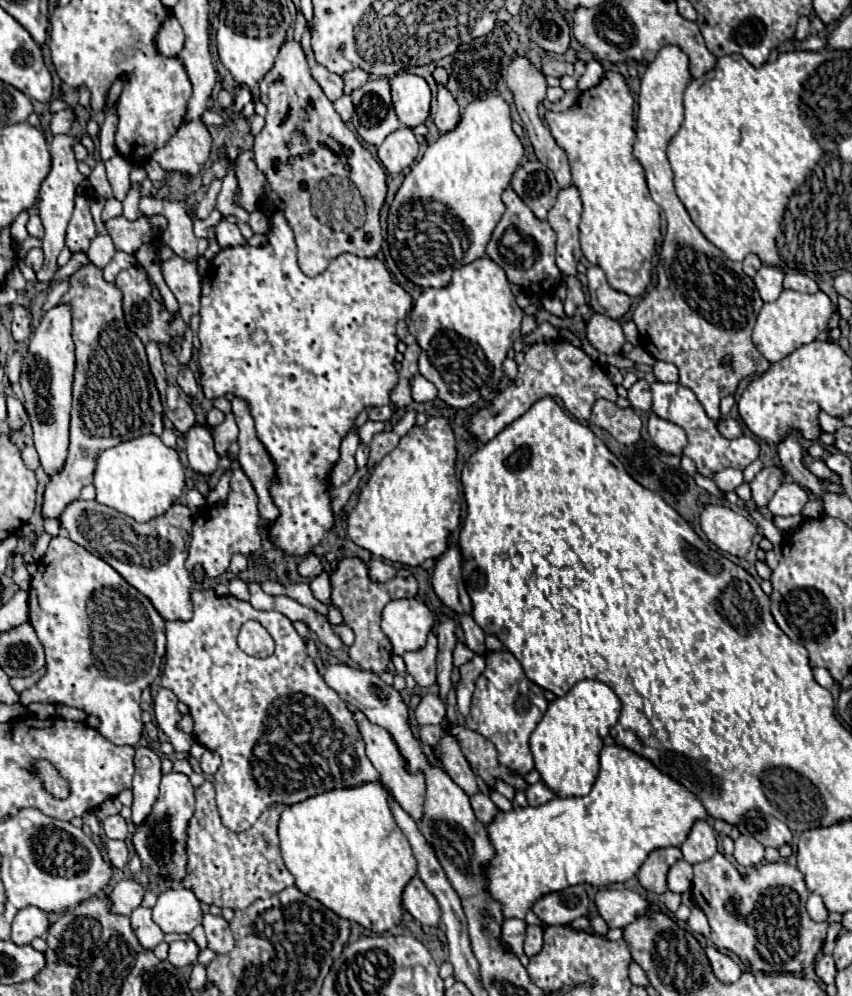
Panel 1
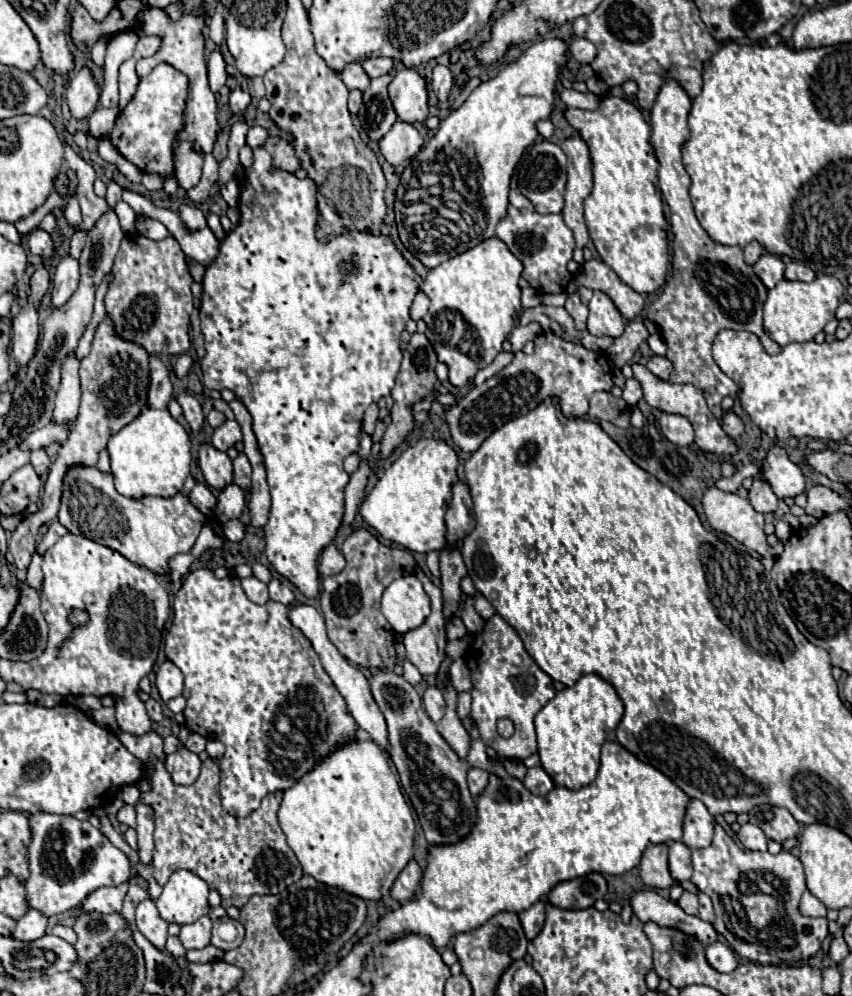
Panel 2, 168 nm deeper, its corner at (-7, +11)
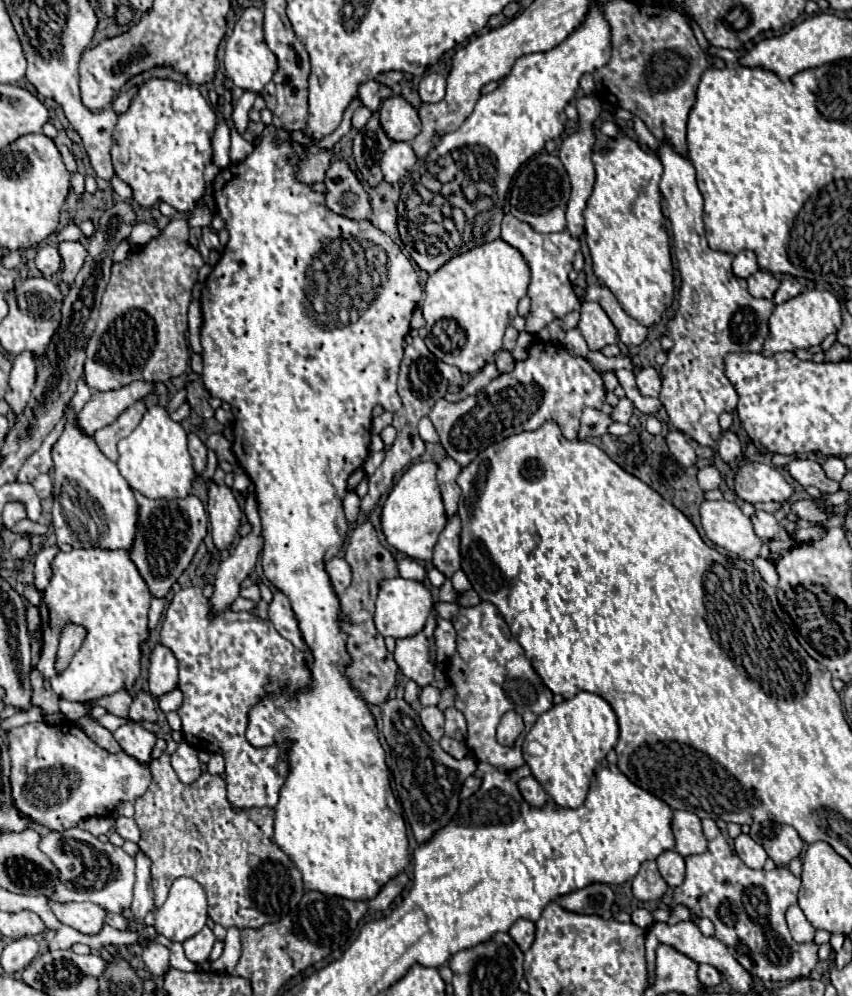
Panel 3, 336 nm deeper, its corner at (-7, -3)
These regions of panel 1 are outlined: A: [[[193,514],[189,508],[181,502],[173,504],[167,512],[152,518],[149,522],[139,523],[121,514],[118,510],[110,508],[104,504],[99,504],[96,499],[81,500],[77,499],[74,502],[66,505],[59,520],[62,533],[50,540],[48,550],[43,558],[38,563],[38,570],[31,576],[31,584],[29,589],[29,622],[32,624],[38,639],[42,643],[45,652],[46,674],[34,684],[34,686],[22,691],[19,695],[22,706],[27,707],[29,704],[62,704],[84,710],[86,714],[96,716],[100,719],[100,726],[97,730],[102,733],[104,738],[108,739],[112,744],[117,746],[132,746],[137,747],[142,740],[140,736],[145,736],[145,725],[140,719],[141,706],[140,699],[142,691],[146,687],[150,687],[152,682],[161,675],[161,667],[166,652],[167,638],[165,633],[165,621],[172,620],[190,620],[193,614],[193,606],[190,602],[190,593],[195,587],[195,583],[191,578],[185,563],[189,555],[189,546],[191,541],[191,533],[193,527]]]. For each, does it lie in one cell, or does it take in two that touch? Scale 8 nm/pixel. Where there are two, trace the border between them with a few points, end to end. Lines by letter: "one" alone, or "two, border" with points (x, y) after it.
A: two, border (62, 532), (92, 554), (97, 554), (101, 557), (128, 583), (143, 593), (164, 621)

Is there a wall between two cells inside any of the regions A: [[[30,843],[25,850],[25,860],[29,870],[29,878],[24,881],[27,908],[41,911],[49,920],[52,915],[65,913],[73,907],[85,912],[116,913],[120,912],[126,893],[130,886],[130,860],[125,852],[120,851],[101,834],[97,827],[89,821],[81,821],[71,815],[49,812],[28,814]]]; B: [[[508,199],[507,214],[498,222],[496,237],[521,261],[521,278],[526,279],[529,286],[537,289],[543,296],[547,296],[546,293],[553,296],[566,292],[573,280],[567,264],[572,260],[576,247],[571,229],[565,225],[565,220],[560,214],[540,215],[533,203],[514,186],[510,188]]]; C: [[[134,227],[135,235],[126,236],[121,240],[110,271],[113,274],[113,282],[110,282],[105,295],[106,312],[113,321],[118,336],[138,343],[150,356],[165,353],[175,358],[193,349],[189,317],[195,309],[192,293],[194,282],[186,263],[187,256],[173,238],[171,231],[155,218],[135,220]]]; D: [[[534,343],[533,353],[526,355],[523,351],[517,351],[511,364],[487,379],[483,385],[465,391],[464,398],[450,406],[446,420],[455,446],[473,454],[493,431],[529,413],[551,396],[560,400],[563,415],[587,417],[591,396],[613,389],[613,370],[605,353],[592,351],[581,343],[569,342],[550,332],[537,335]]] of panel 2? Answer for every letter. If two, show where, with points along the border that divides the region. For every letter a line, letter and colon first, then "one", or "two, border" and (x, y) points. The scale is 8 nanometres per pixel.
A: two, border (128, 882), (101, 886), (93, 890), (81, 902), (80, 907)
B: one
C: two, border (135, 235), (147, 236), (153, 240), (161, 240), (165, 237), (172, 238)
D: one

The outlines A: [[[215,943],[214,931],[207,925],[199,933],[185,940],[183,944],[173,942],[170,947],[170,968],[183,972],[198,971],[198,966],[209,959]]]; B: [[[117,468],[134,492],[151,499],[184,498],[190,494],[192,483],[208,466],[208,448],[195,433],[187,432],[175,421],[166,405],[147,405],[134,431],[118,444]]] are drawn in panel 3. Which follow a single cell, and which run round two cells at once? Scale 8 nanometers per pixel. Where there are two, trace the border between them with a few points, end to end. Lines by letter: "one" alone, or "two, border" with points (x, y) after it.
A: two, border (183, 944), (184, 954), (198, 965)
B: two, border (188, 433), (187, 450), (191, 457), (193, 470), (197, 476)

